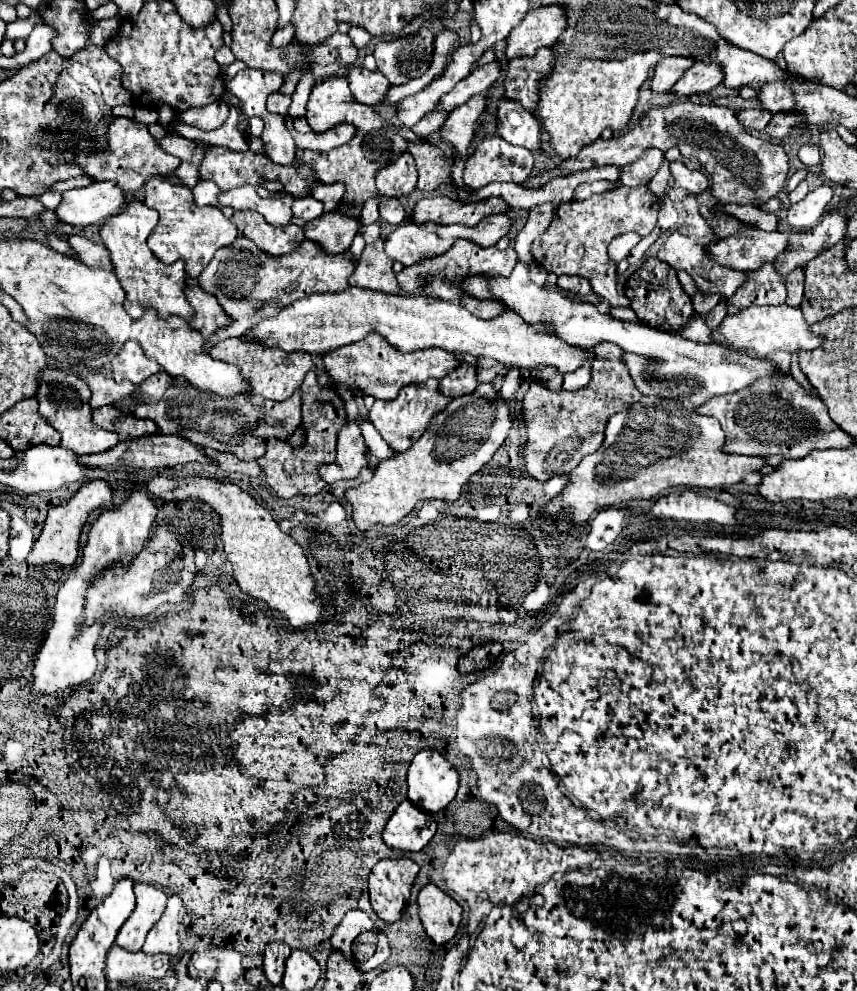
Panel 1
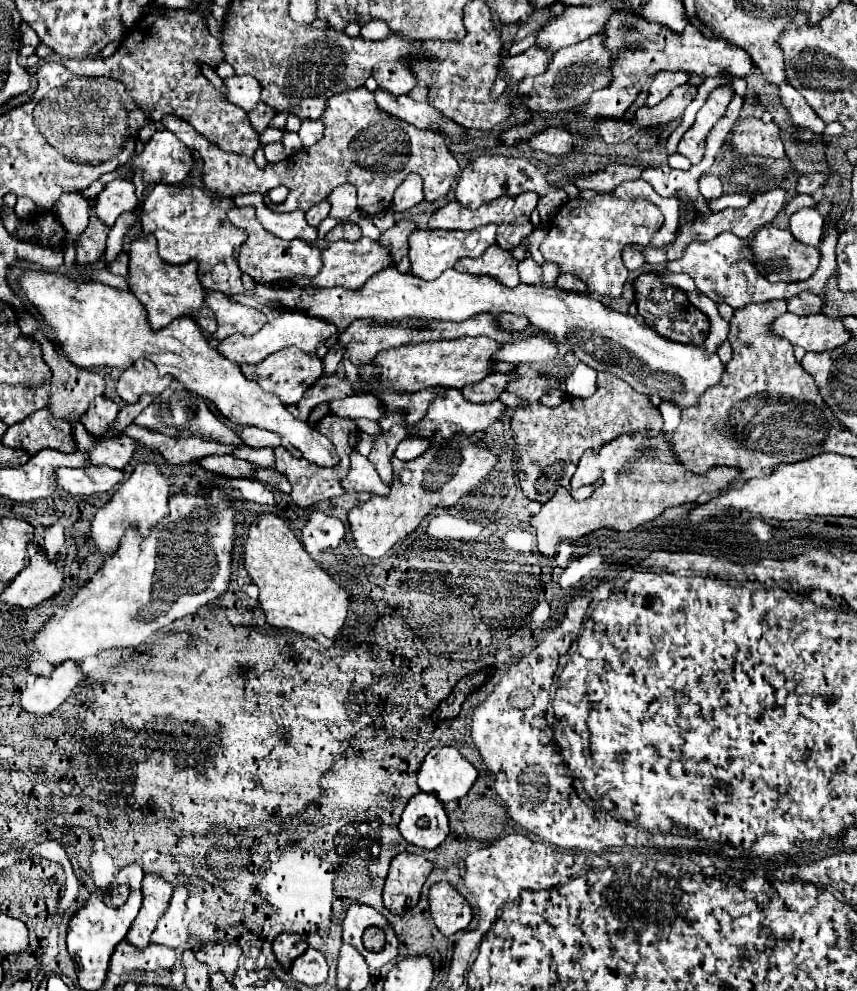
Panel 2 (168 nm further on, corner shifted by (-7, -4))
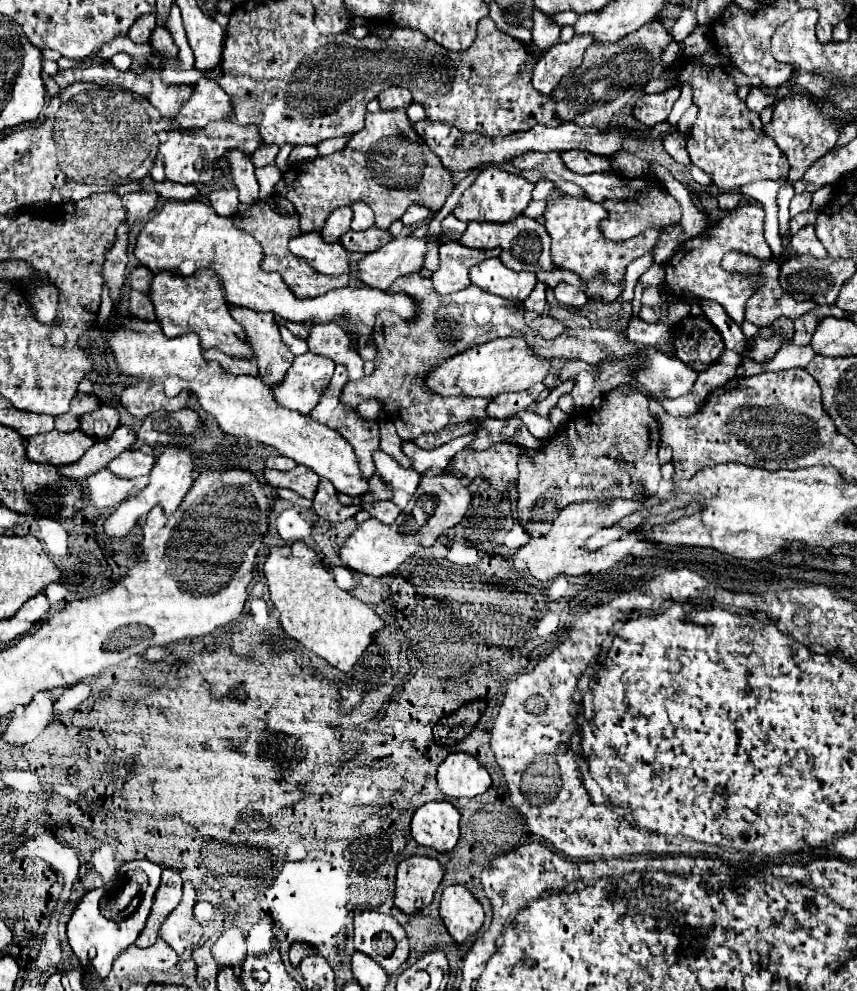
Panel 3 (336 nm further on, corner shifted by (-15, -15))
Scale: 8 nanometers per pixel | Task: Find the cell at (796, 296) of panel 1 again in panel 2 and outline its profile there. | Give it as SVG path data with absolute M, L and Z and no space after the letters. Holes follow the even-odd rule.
M802 292L800 296L794 296L792 300L788 300L788 312L796 316L818 314L820 310L822 310L822 298L810 292Z

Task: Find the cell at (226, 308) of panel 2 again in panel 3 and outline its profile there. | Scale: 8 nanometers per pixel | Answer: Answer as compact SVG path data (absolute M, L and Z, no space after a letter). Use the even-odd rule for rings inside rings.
M253 311L253 324L252 324L253 327L252 329L246 328L245 331L247 335L247 341L248 343L250 343L250 347L252 347L252 353L254 353L250 361L256 361L256 363L258 363L258 367L260 367L260 377L262 377L262 381L264 381L264 383L268 383L268 385L276 385L276 383L280 383L280 381L284 379L284 375L286 375L286 371L288 371L288 367L290 367L290 365L292 365L292 361L294 361L294 355L292 355L292 351L290 351L290 349L288 349L288 347L286 347L286 345L282 343L282 337L280 337L279 326L276 323L276 321L275 321L275 329L272 329L272 327L270 327L270 323L268 324L267 322L267 324L264 324L264 321L262 321L262 319L266 319L264 318L266 316L268 321L268 316L270 319L270 315L271 315L271 319L272 317L274 318L273 314L270 312L262 313L262 312Z

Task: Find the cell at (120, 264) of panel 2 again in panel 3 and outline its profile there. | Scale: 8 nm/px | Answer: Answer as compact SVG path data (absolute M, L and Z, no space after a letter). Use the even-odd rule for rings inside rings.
M138 265L138 267L134 267L132 271L130 271L130 275L128 275L128 285L132 287L132 289L140 289L140 291L148 291L148 287L150 287L150 279L152 279L152 271L148 271L148 267L142 267L142 265Z

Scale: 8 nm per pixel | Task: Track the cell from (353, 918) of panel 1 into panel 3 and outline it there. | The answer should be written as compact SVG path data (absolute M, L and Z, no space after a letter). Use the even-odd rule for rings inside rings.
M358 913L354 917L354 947L356 951L368 953L370 955L370 943L378 933L390 933L394 937L394 941L398 939L406 939L406 933L402 929L402 925L384 913Z

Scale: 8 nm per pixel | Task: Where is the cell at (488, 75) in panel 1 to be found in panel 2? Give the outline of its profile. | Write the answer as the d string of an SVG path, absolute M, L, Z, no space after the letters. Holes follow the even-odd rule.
M532 46L518 56L510 56L502 60L502 68L510 74L510 78L522 80L528 76L544 74L552 56L554 56L554 50L550 46Z

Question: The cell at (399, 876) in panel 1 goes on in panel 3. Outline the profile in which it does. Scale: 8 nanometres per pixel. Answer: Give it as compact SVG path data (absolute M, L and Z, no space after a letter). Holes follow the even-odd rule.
M414 855L400 861L396 873L394 905L406 915L416 913L418 907L430 905L442 875L444 871L436 859Z

